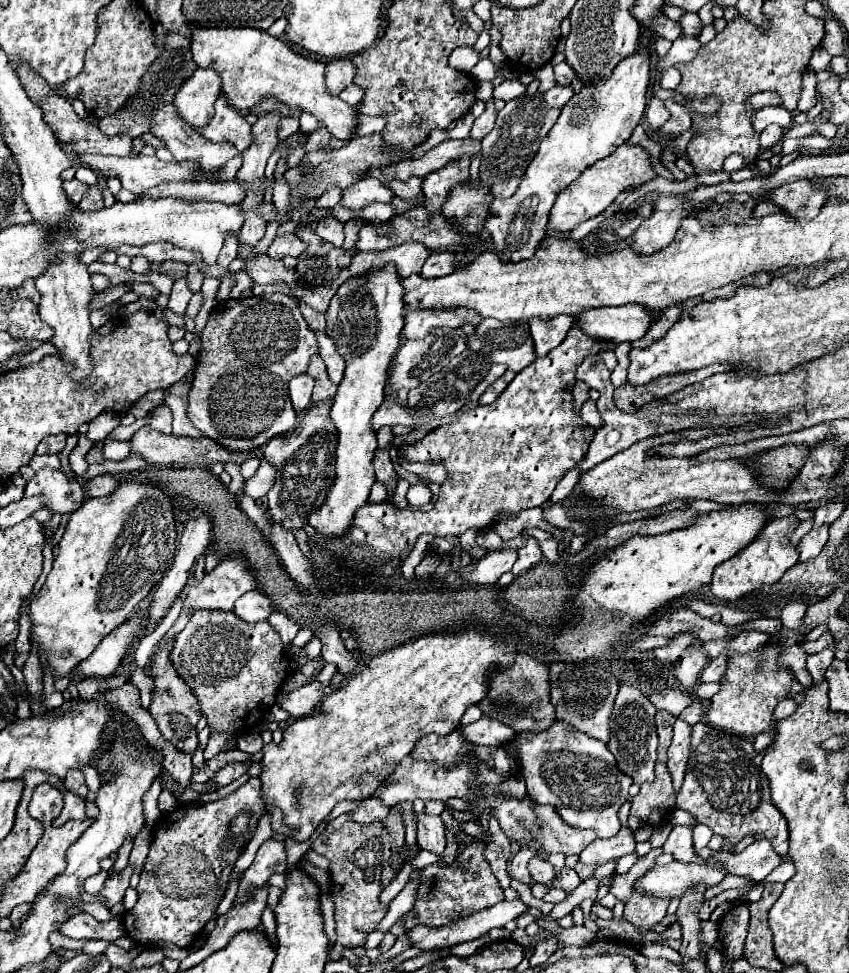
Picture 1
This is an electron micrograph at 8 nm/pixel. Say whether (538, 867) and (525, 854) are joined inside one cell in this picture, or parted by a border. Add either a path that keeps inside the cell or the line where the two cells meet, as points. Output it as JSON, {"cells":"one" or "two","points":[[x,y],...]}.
{"cells":"two","points":[[535,883],[534,879],[531,877],[527,865],[528,862],[536,855]]}

